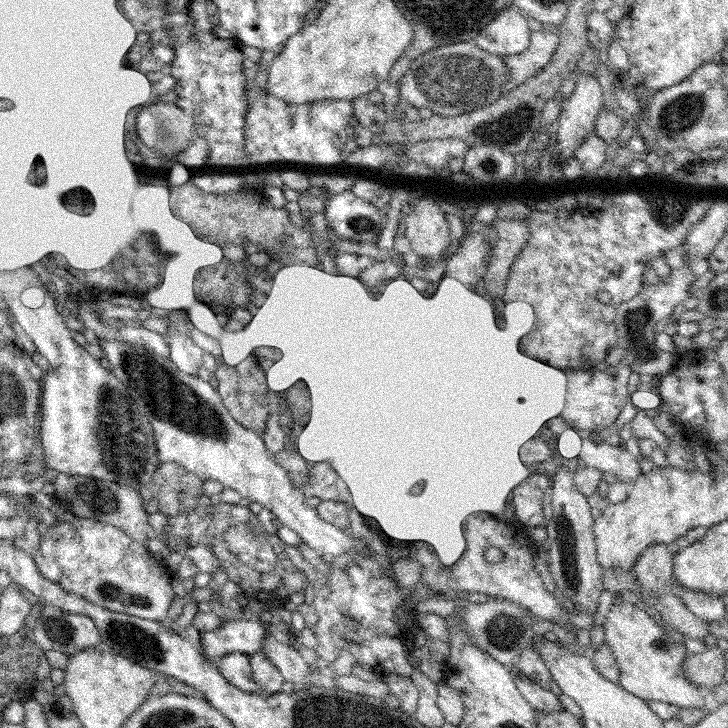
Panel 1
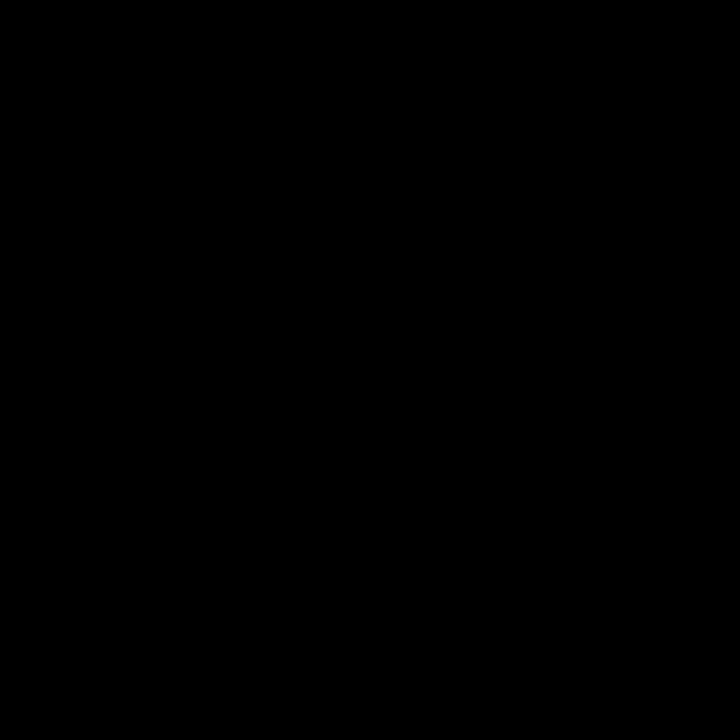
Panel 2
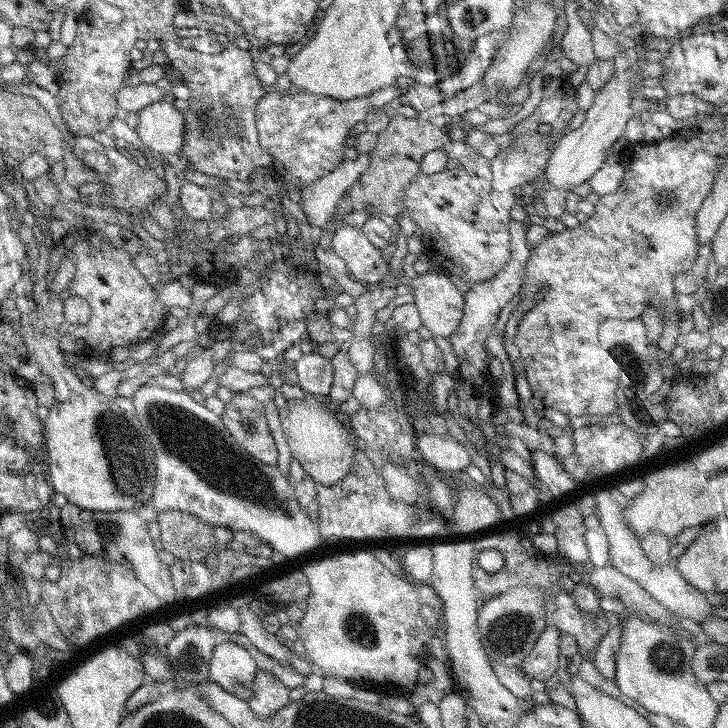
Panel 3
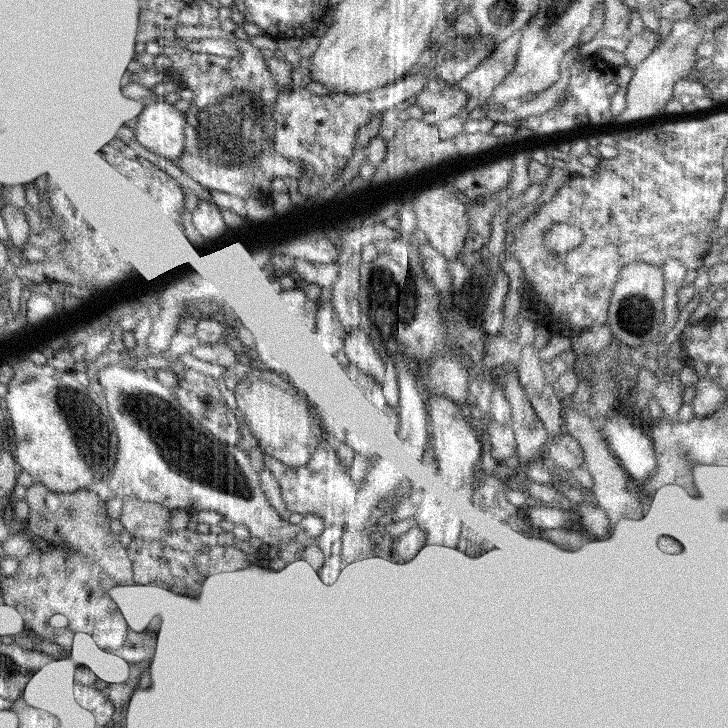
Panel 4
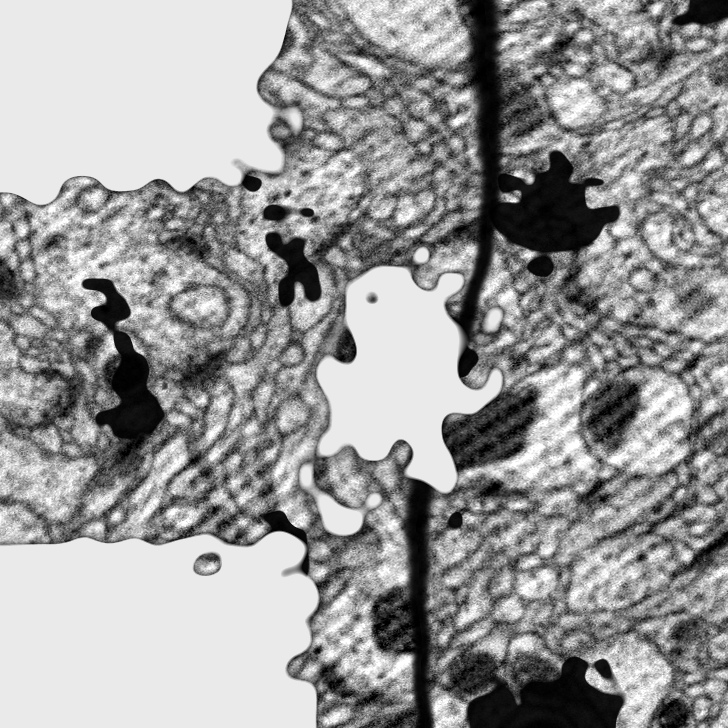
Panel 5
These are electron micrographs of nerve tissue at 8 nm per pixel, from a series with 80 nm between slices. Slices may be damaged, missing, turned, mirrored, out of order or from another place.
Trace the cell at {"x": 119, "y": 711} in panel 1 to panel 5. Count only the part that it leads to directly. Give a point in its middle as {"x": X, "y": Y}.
{"x": 624, "y": 677}

